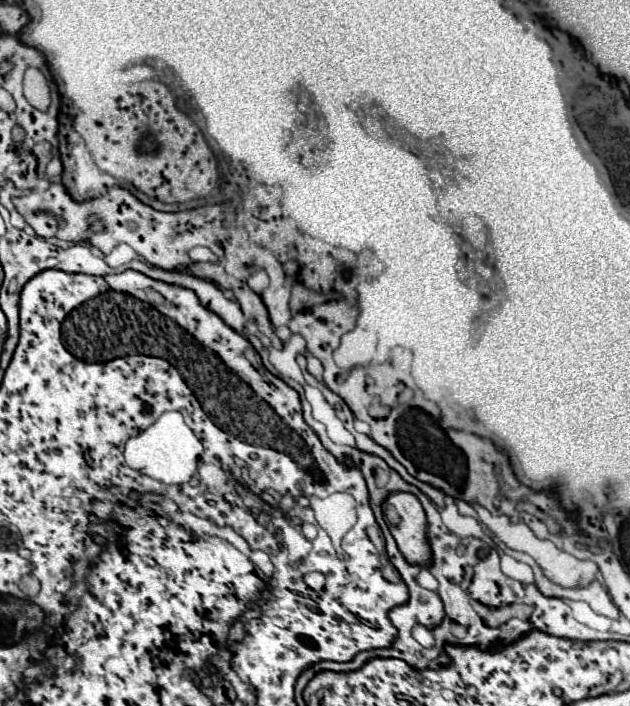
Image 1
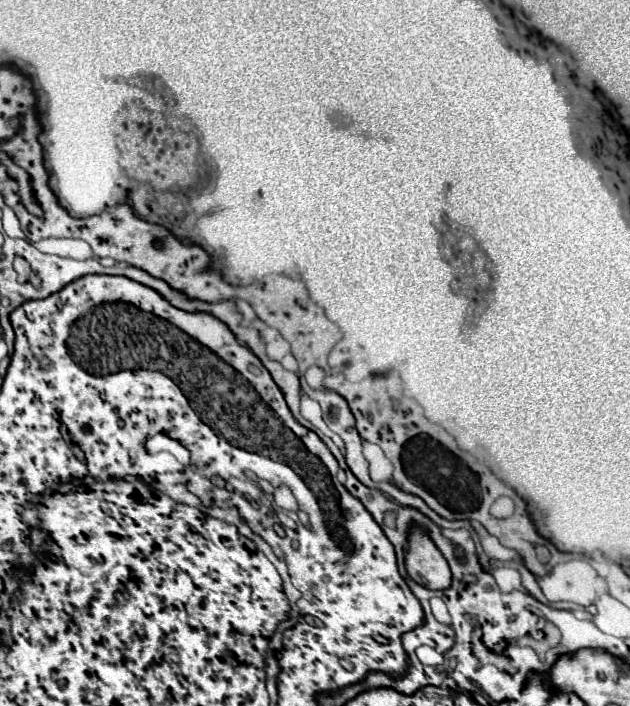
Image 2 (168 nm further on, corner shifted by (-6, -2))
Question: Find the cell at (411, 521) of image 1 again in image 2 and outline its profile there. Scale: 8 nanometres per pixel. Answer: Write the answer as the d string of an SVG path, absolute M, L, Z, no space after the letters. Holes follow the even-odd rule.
M412 524L406 540L406 570L414 582L430 590L444 590L452 582L446 558L428 536L428 530L418 524Z

